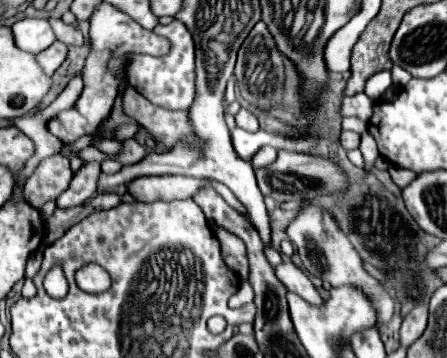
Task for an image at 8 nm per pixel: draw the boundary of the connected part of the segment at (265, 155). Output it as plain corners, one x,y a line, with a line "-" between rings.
262,147
254,157
252,157
252,165
258,169
258,167
266,167
270,163
276,161
276,155
278,151
274,147

